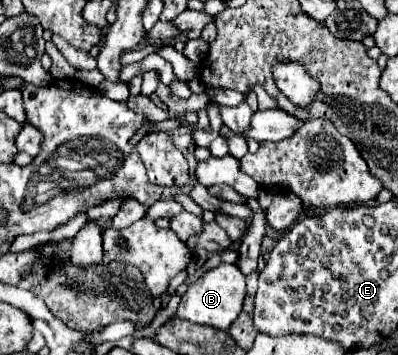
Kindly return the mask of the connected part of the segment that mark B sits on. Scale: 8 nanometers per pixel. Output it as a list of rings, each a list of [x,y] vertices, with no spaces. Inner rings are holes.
[[[222,263],[214,269],[210,269],[206,275],[202,275],[194,285],[188,287],[188,291],[182,295],[180,305],[176,315],[180,319],[186,319],[190,323],[200,323],[200,325],[210,325],[222,331],[228,331],[232,321],[240,315],[242,311],[242,301],[246,295],[246,281],[244,275],[236,265]]]

